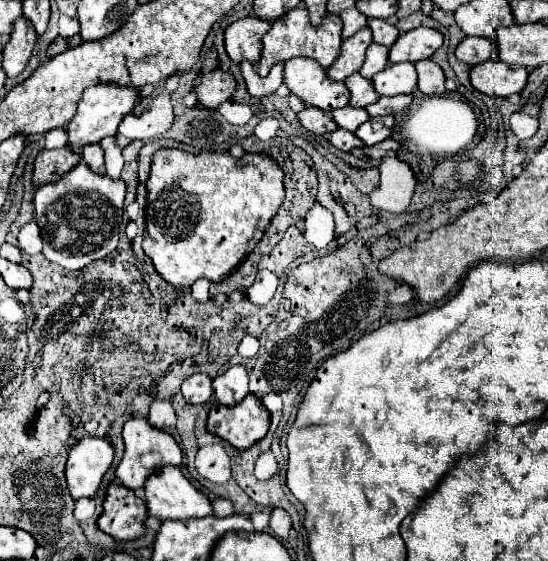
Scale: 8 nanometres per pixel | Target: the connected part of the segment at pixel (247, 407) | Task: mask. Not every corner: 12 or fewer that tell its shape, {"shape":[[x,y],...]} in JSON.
{"shape":[[255,395],[215,405],[207,431],[235,449],[265,437],[269,411]]}

